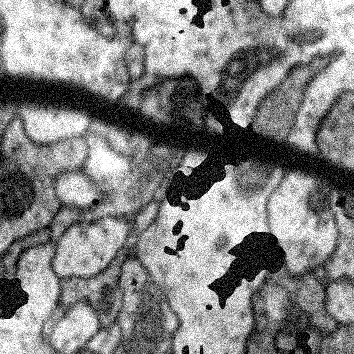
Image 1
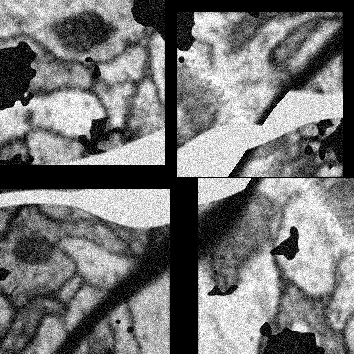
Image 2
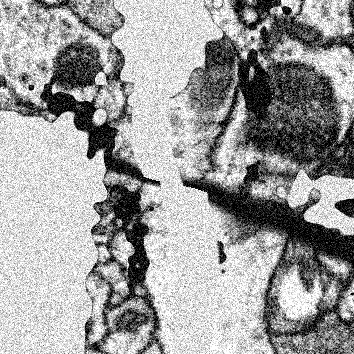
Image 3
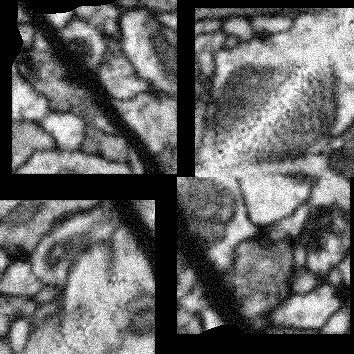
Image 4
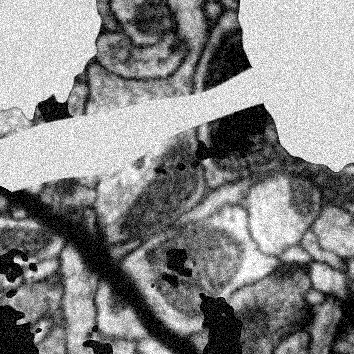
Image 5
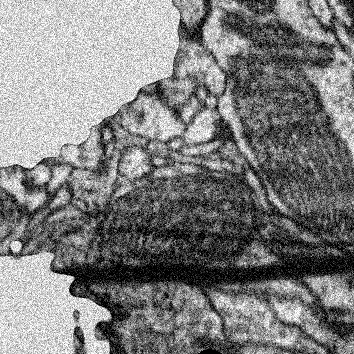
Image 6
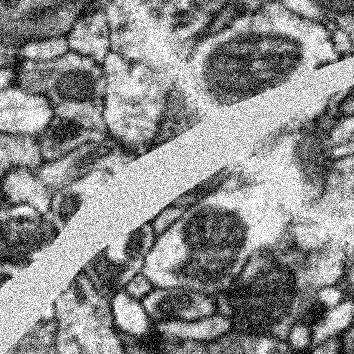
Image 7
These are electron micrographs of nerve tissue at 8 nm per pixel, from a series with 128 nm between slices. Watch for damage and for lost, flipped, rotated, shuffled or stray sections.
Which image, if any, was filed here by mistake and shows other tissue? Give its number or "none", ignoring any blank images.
6

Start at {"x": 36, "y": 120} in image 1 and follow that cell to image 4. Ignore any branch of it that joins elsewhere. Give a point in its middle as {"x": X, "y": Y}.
{"x": 69, "y": 131}

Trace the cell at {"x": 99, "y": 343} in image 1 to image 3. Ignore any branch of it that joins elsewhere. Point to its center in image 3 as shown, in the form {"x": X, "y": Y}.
{"x": 130, "y": 325}

